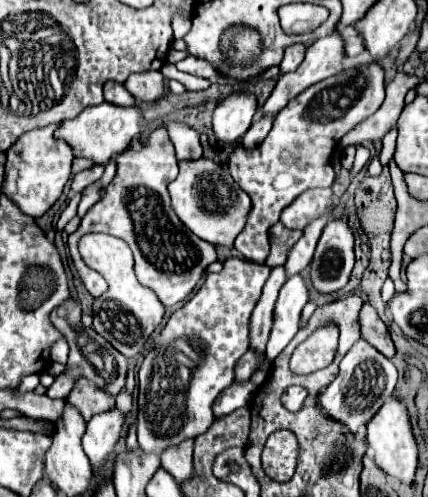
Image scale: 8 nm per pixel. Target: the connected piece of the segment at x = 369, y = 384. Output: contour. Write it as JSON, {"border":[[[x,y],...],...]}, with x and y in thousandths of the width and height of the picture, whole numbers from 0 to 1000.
{"border":[[[841,680],[818,700],[818,708],[799,720],[790,761],[748,789],[743,813],[771,845],[790,845],[822,873],[832,873],[836,861],[860,853],[869,845],[869,837],[893,821],[902,801],[921,789],[925,761],[930,761],[930,753],[925,753],[921,732],[902,716],[893,716],[874,696],[864,696],[860,688],[850,688]]]}

